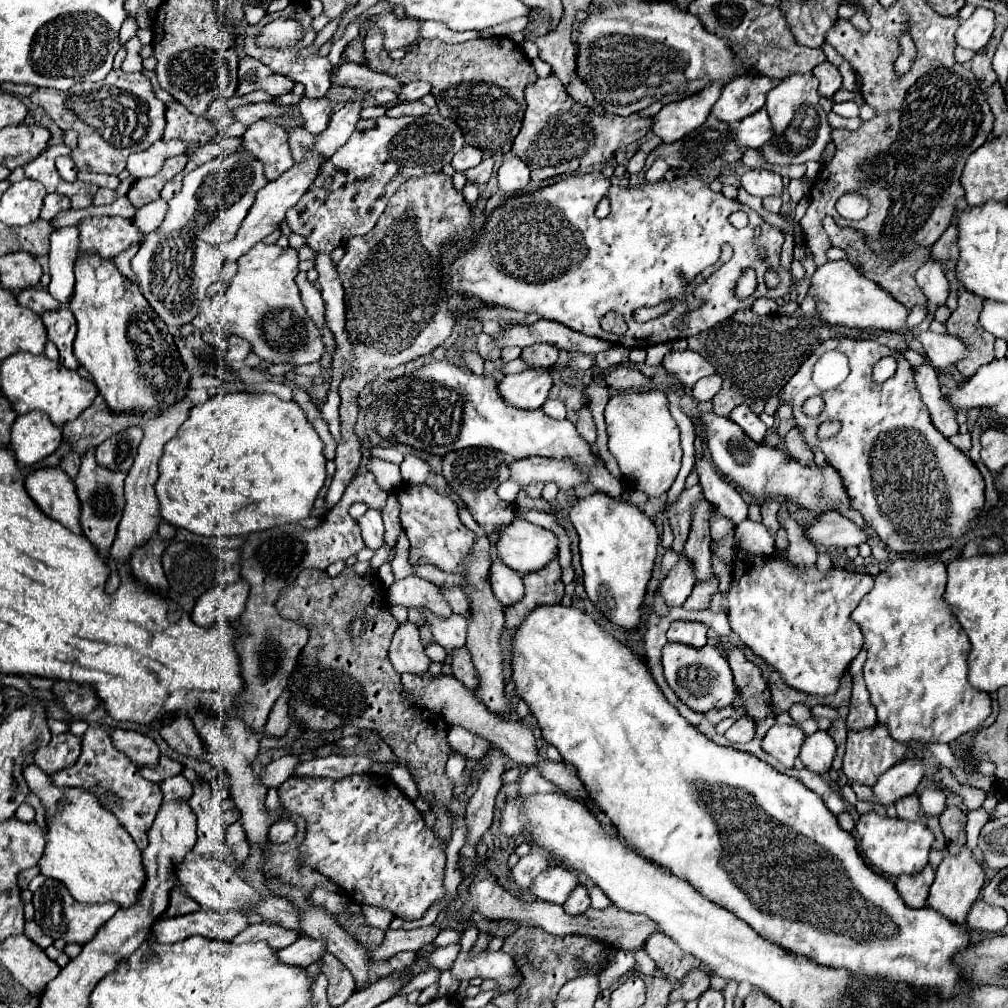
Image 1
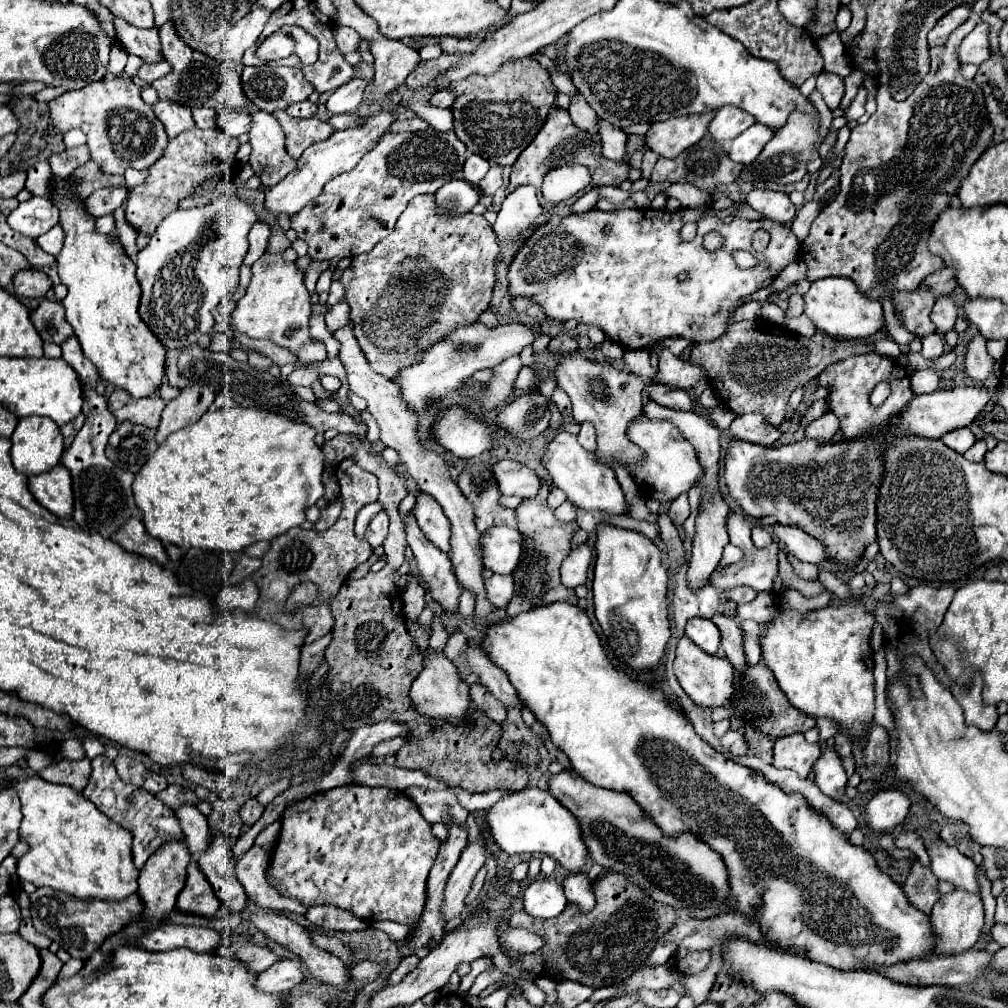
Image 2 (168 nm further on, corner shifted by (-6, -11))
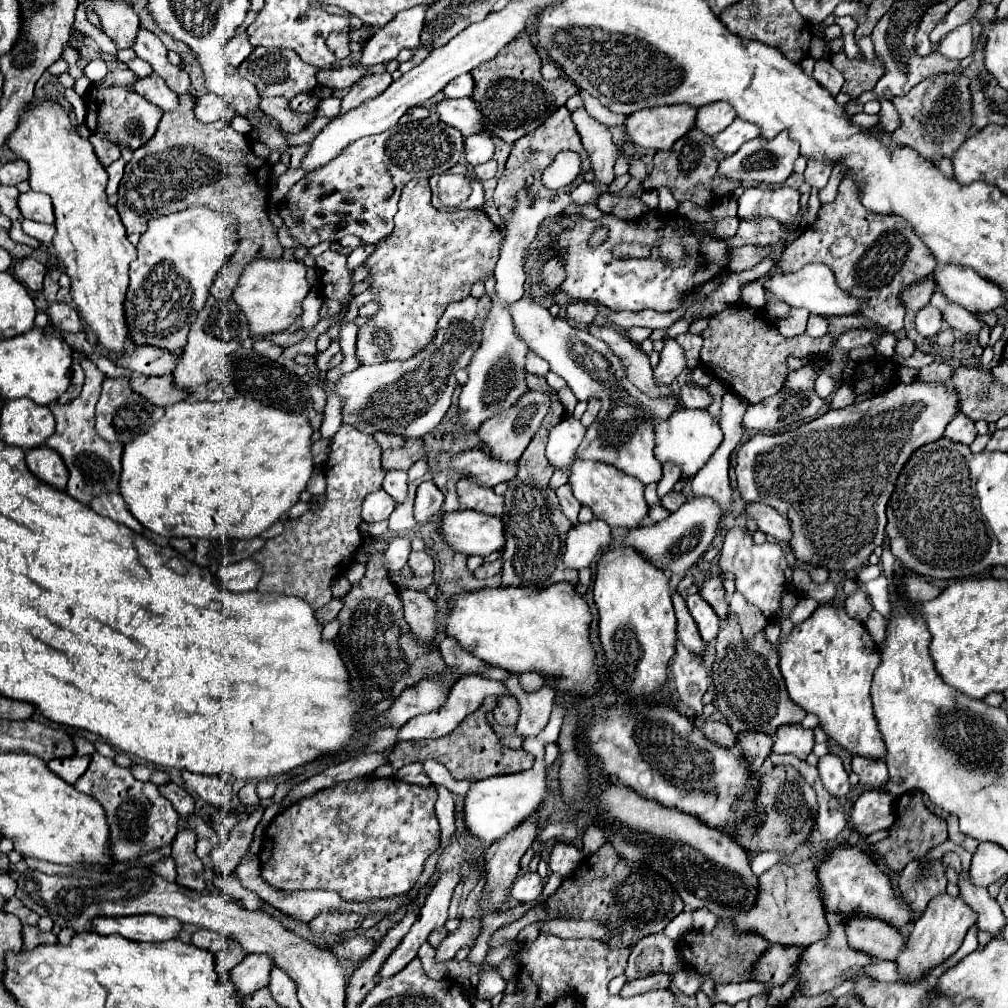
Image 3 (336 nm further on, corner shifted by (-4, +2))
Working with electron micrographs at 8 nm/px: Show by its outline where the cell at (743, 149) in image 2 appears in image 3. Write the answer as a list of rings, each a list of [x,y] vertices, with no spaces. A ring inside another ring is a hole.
[[[736,118],[726,130],[722,130],[718,136],[714,136],[714,146],[726,154],[734,154],[734,152],[738,152],[738,148],[744,142],[748,142],[756,136],[760,136],[758,126],[754,126],[742,118]]]

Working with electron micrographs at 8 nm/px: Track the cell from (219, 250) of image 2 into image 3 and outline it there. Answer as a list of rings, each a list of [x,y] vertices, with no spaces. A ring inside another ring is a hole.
[[[190,206],[178,214],[158,216],[148,222],[148,230],[142,234],[138,242],[138,258],[130,264],[130,288],[126,294],[126,322],[130,328],[130,336],[138,346],[150,344],[158,348],[166,348],[174,354],[182,352],[186,346],[186,336],[190,324],[204,308],[206,298],[210,294],[210,286],[218,276],[218,270],[232,258],[238,242],[236,242],[236,218],[230,214],[214,212],[206,206]]]

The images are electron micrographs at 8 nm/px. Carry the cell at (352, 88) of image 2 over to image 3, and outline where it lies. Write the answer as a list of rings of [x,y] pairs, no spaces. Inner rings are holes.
[[[416,6],[412,10],[404,10],[382,26],[362,48],[362,56],[356,66],[372,68],[376,64],[388,64],[398,56],[402,48],[418,48],[420,34],[424,26],[424,6]]]

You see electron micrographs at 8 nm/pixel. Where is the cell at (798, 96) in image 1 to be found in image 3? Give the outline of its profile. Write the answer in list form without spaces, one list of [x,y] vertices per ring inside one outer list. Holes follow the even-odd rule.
[[[784,130],[772,140],[756,138],[746,142],[736,154],[724,158],[718,166],[718,172],[730,180],[750,180],[750,182],[766,182],[766,184],[782,184],[794,170],[794,162],[800,156],[798,142],[790,140],[788,132]]]

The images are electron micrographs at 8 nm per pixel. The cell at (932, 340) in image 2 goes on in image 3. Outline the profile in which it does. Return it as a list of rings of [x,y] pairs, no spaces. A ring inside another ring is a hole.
[[[924,306],[916,314],[916,328],[924,338],[934,338],[940,332],[942,326],[942,314],[934,306]]]

